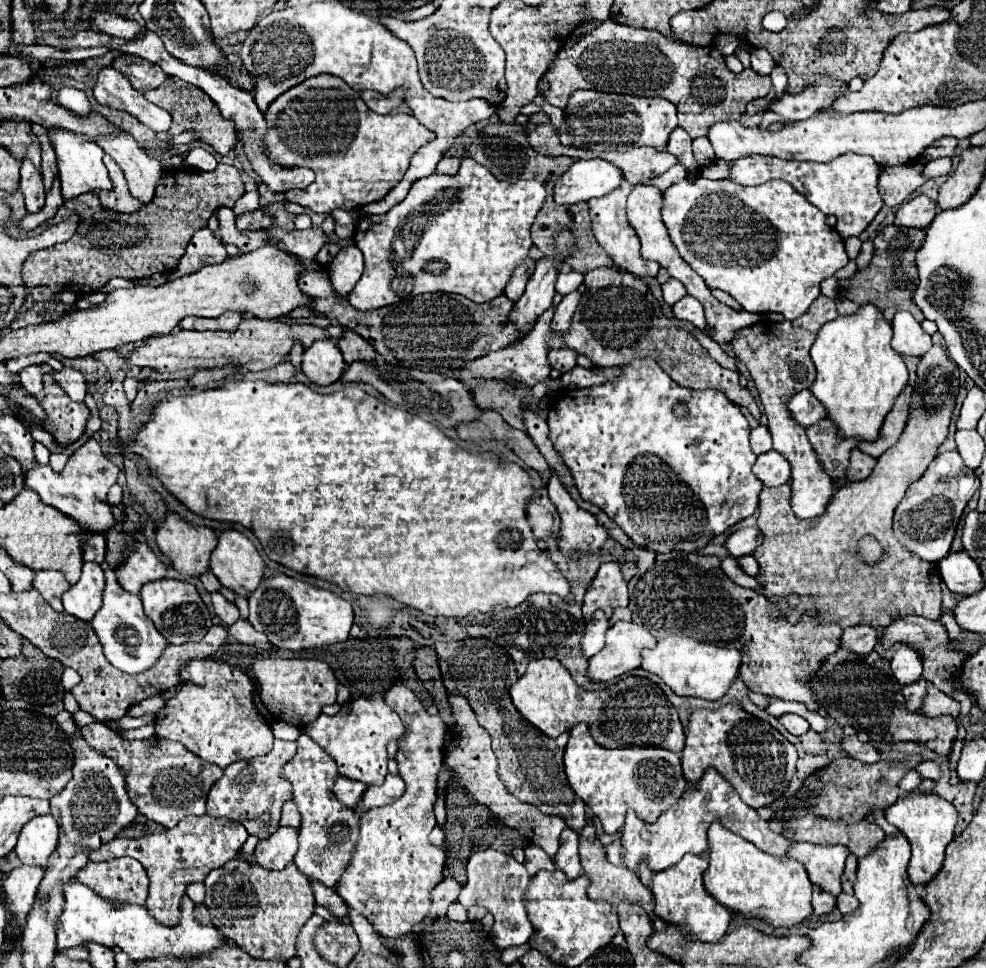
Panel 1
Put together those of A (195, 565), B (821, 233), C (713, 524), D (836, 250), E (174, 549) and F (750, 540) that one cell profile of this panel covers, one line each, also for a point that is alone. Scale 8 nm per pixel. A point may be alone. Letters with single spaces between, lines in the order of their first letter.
A E
B D
C
F

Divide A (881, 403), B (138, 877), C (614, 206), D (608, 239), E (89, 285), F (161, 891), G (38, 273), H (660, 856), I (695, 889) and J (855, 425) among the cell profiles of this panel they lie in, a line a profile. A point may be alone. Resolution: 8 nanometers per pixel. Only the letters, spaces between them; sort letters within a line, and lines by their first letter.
A J
B
C D
E G
F
H
I

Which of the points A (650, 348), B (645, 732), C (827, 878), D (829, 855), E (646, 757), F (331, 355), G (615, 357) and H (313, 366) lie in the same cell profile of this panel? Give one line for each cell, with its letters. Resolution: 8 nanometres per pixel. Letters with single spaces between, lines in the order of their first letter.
A G
B
C D
E
F H

